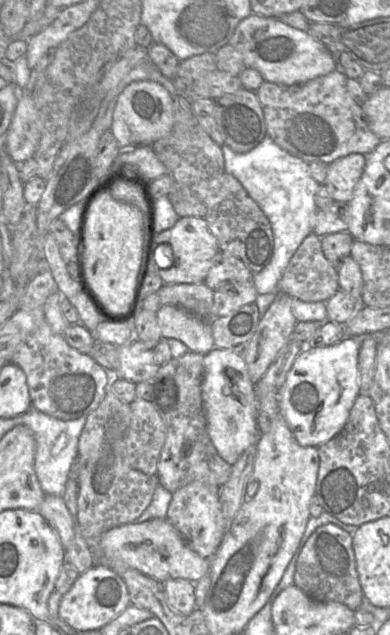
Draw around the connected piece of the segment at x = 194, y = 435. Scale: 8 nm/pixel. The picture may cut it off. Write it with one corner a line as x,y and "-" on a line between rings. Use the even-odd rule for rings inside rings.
189,351
183,356
172,358
148,380
152,386
150,401
167,430
156,474
159,483
172,493
194,481
221,488
231,475
231,465
219,455
207,432
202,397
203,369
204,355

